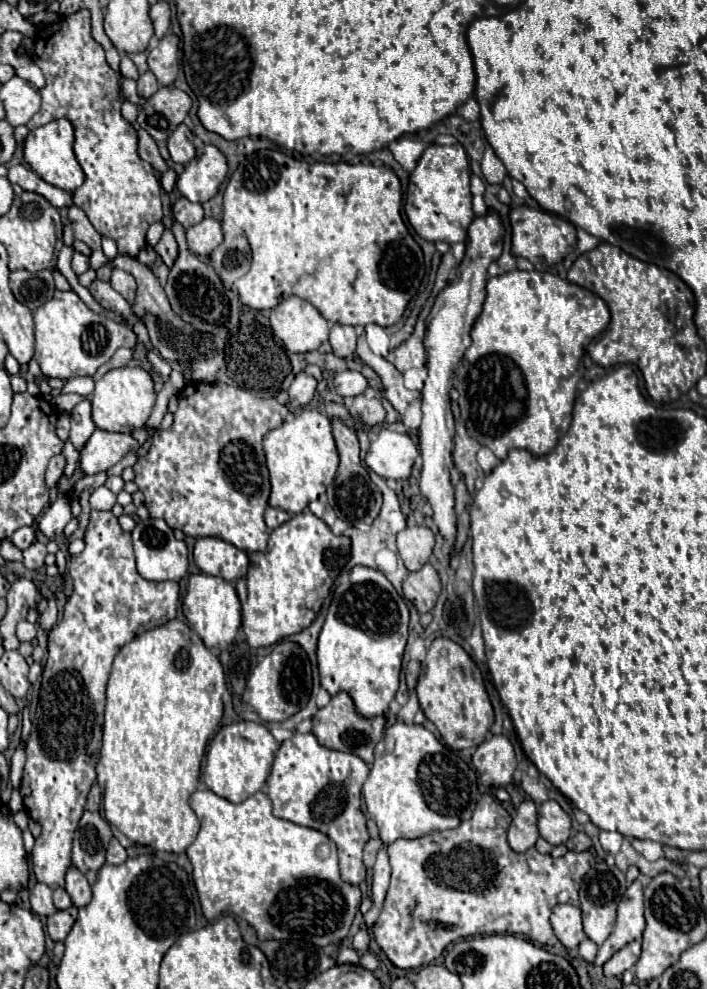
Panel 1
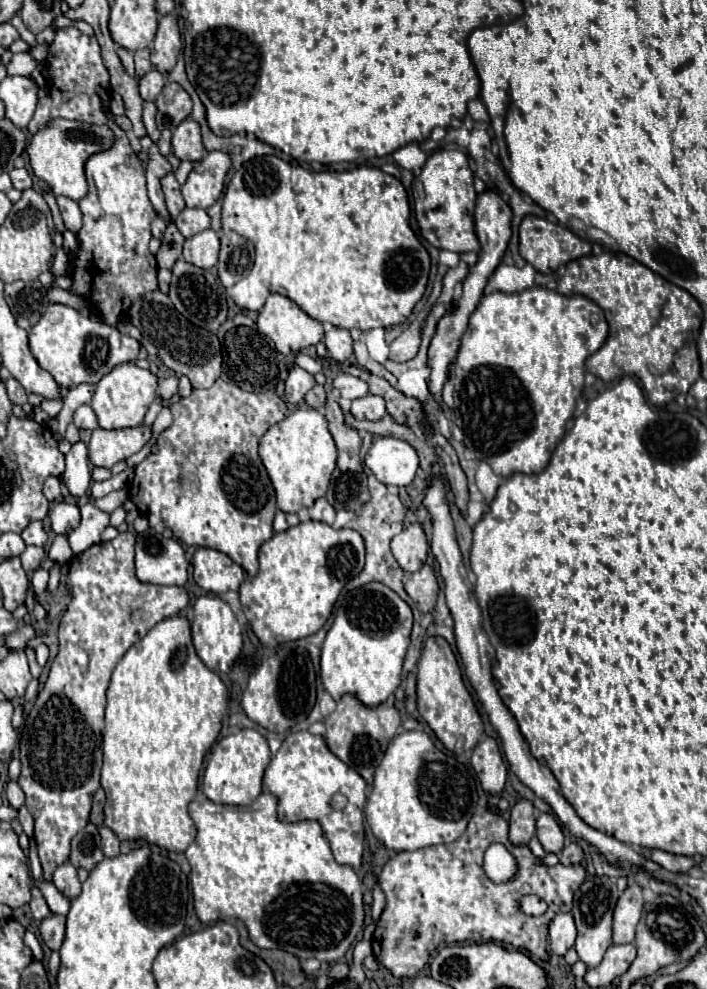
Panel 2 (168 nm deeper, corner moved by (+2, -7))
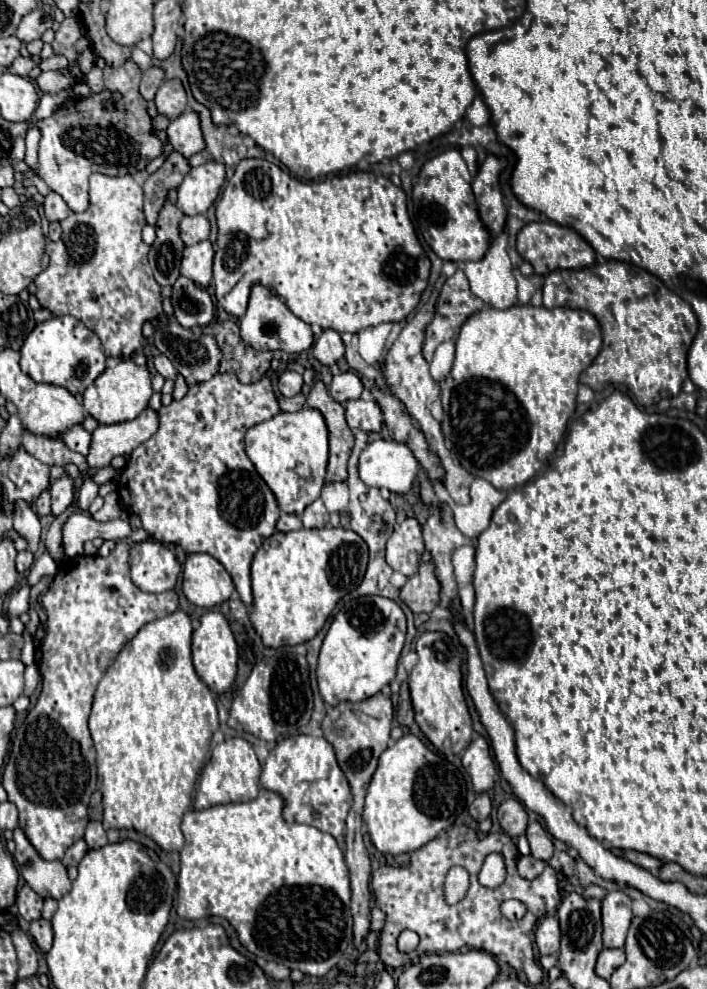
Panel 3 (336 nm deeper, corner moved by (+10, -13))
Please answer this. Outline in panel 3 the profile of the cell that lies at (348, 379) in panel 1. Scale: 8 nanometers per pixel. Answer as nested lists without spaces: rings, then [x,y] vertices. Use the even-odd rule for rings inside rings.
[[[353,371],[335,375],[333,381],[331,381],[331,385],[329,385],[331,397],[335,401],[339,401],[341,405],[345,405],[351,399],[359,399],[361,397],[361,391],[363,391],[363,385],[361,385],[359,377]]]

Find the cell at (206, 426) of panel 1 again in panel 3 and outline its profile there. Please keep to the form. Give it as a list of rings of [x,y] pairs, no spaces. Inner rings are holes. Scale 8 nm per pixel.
[[[217,373],[213,379],[205,381],[205,383],[197,383],[197,385],[191,385],[187,395],[179,401],[173,401],[169,407],[161,407],[159,411],[159,429],[157,433],[145,441],[143,445],[139,445],[133,453],[131,453],[131,459],[127,463],[127,467],[123,469],[123,489],[119,491],[121,495],[121,501],[123,505],[139,515],[141,523],[143,523],[143,529],[153,535],[153,539],[157,539],[159,543],[175,543],[175,545],[181,545],[183,551],[187,553],[209,553],[211,557],[215,557],[227,571],[229,575],[233,577],[233,583],[243,599],[243,603],[249,607],[251,605],[251,577],[249,577],[249,567],[251,567],[251,559],[255,555],[255,551],[261,547],[261,543],[273,535],[275,531],[275,521],[279,519],[279,507],[275,505],[275,497],[273,493],[269,491],[269,487],[265,485],[265,481],[261,479],[261,475],[255,471],[255,465],[249,461],[247,453],[245,453],[245,433],[249,429],[249,425],[259,425],[271,417],[275,417],[279,413],[279,403],[277,403],[277,397],[273,393],[273,385],[267,377],[263,377],[261,381],[257,383],[249,383],[249,385],[243,385],[239,383],[239,379],[233,375],[233,373]]]

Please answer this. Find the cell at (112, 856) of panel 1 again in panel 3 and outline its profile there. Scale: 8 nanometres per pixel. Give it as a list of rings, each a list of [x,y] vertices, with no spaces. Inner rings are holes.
[[[89,821],[87,831],[85,831],[85,841],[87,841],[89,849],[101,849],[103,845],[107,845],[107,833],[105,833],[101,821]]]

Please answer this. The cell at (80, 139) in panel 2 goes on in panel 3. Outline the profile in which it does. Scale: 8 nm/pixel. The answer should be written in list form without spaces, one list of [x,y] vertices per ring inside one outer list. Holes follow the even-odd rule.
[[[127,61],[121,67],[105,67],[105,79],[109,83],[103,93],[77,101],[71,107],[65,105],[51,117],[37,121],[41,131],[37,173],[49,189],[59,193],[67,207],[77,213],[85,211],[89,205],[87,179],[91,173],[101,171],[109,175],[135,175],[141,173],[151,159],[163,153],[161,141],[153,133],[151,117],[145,111],[147,103],[137,91],[141,69],[133,61]],[[111,91],[119,91],[123,95],[123,99],[115,103],[123,111],[107,109],[103,105],[103,101],[111,97]]]

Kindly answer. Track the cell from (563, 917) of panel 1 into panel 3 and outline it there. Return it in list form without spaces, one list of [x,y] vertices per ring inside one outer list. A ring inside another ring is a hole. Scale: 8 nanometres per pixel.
[[[545,917],[535,931],[535,943],[537,943],[539,953],[541,955],[557,955],[559,941],[561,941],[559,921],[555,917]]]

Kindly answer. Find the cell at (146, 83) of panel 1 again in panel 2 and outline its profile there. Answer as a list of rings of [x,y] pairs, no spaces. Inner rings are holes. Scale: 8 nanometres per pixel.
[[[157,69],[149,71],[147,75],[143,75],[143,77],[139,79],[139,91],[141,91],[141,97],[143,97],[145,101],[155,101],[157,95],[161,93],[163,85],[165,85],[163,73],[157,71]]]

